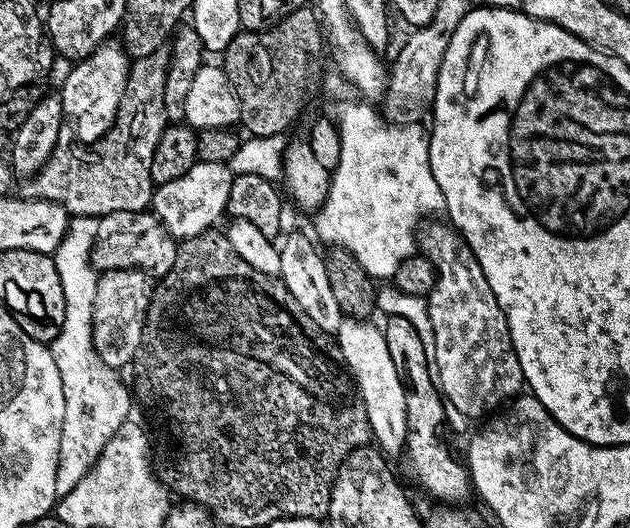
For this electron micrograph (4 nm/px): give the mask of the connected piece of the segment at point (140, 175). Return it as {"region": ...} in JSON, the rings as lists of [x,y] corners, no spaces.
{"region":[[[166,49],[153,52],[144,58],[137,58],[132,61],[131,71],[127,77],[127,87],[123,93],[123,99],[119,105],[119,111],[115,117],[115,123],[111,125],[111,131],[105,137],[90,144],[76,144],[74,141],[67,142],[67,140],[60,140],[55,145],[54,152],[51,153],[50,160],[39,170],[39,173],[30,179],[31,185],[30,193],[37,198],[44,198],[50,202],[61,204],[67,209],[68,215],[77,218],[102,218],[105,214],[112,214],[113,212],[129,212],[130,210],[147,210],[153,202],[153,183],[151,180],[151,165],[153,164],[153,148],[157,148],[157,140],[161,140],[161,132],[163,127],[168,125],[169,119],[165,112],[165,76],[167,75],[167,64],[169,61],[169,54]]]}

